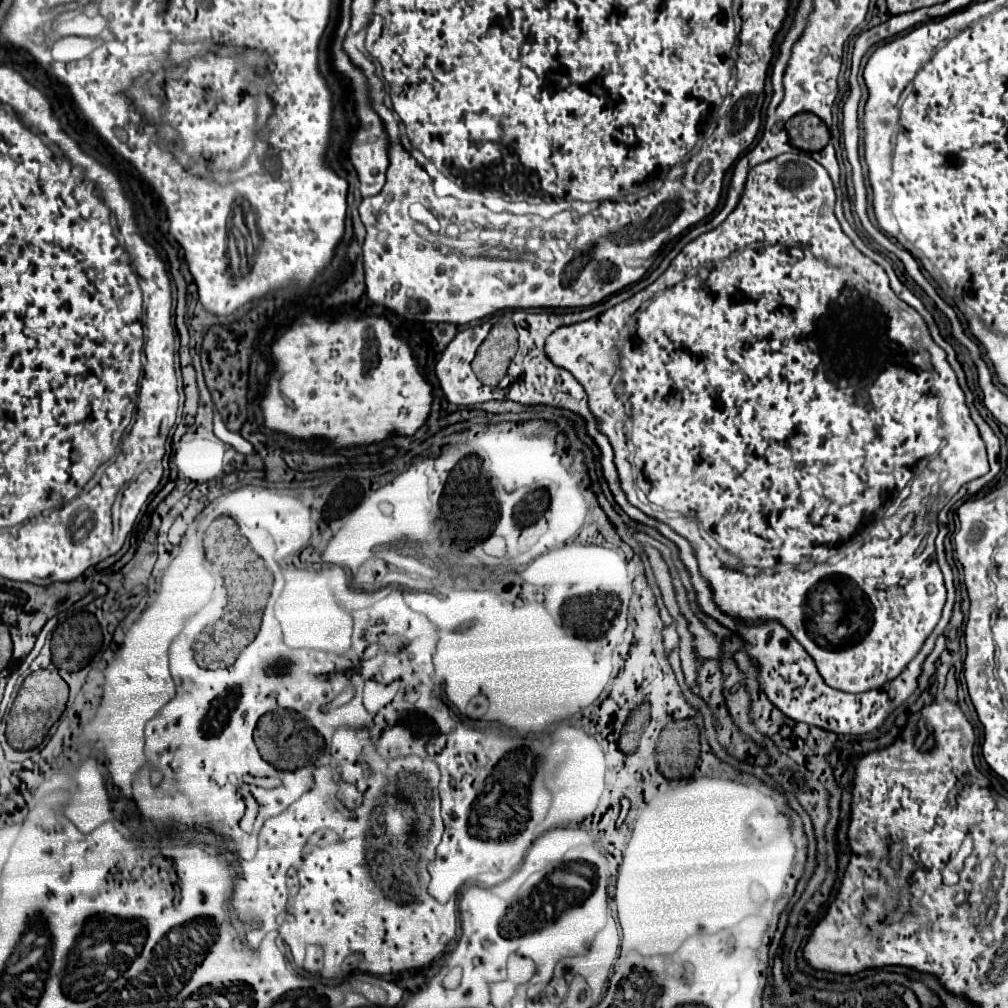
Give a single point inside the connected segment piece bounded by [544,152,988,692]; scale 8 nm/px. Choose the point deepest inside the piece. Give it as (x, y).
(745, 394)

